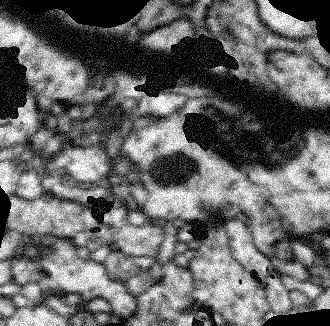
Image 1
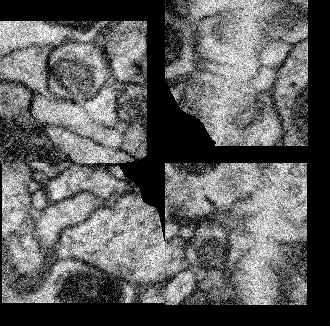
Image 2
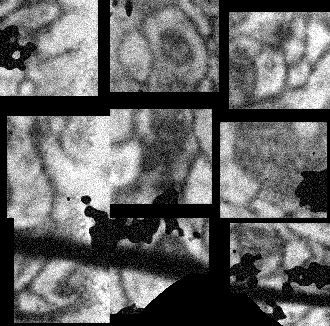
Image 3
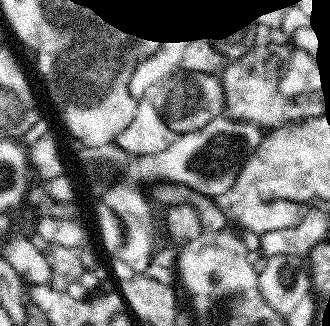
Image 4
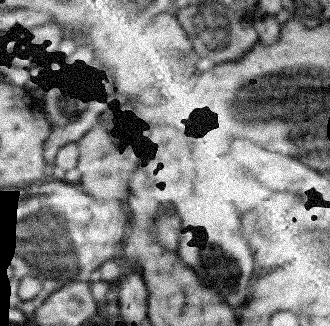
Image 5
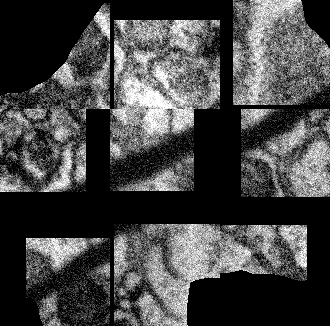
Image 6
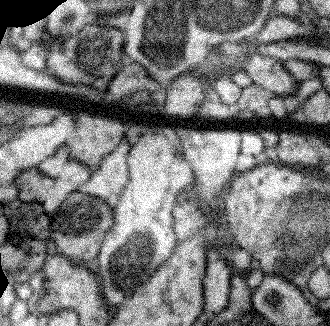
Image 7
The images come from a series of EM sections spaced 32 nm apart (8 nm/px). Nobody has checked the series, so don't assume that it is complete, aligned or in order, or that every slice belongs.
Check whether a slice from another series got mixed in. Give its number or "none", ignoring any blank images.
1

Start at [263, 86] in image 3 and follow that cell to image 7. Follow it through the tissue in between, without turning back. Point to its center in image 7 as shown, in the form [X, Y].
[79, 60]

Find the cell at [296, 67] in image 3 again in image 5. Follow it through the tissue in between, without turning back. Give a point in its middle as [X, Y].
[268, 27]

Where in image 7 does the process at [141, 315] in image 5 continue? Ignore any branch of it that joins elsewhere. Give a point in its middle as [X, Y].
[216, 281]

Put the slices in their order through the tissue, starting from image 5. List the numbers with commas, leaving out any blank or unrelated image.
5, 7, 6, 2, 4, 3

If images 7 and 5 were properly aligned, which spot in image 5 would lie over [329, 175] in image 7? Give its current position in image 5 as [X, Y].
[25, 199]

